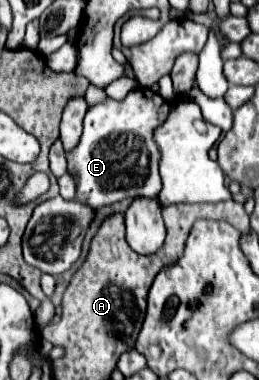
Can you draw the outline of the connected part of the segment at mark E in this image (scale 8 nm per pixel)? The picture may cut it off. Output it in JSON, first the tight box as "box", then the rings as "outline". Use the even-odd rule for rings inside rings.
{"box":[66,87,168,209],"outline":[[[136,87],[122,101],[106,97],[88,107],[84,133],[72,151],[66,151],[68,173],[76,181],[76,199],[92,209],[112,205],[120,199],[156,197],[162,189],[158,161],[160,151],[152,141],[152,131],[166,119],[168,101],[156,91]]]}

